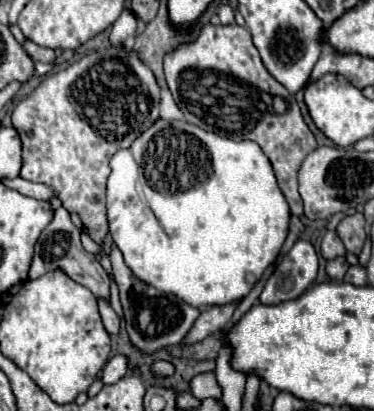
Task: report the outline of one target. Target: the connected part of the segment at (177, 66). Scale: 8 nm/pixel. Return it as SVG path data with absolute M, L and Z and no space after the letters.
M205 24L197 40L183 42L163 58L167 86L189 124L229 140L253 140L269 158L277 184L293 216L303 214L297 192L297 170L303 158L317 148L315 136L303 122L299 106L263 66L247 28L237 24Z

